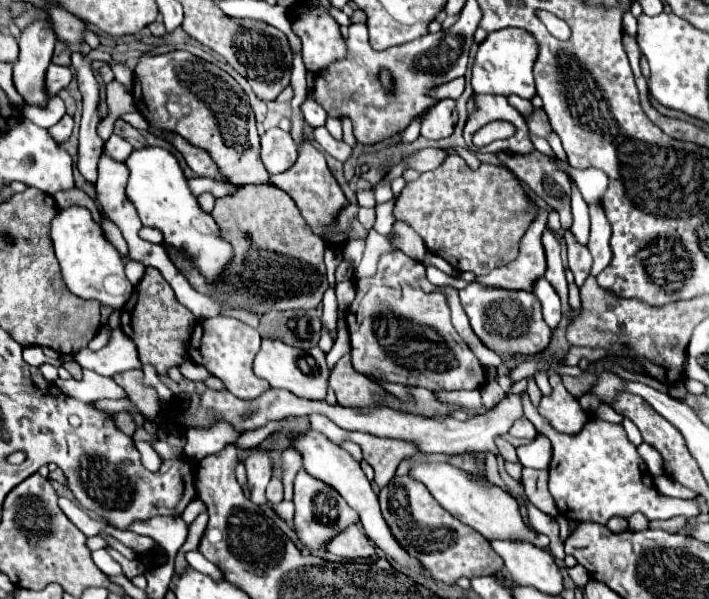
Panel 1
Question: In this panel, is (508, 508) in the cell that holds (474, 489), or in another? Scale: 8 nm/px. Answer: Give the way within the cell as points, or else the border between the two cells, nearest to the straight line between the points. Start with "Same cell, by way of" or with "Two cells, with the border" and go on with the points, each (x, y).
Same cell, by way of (491, 504)

